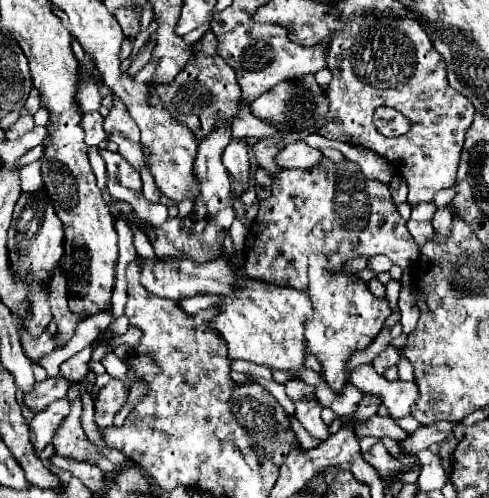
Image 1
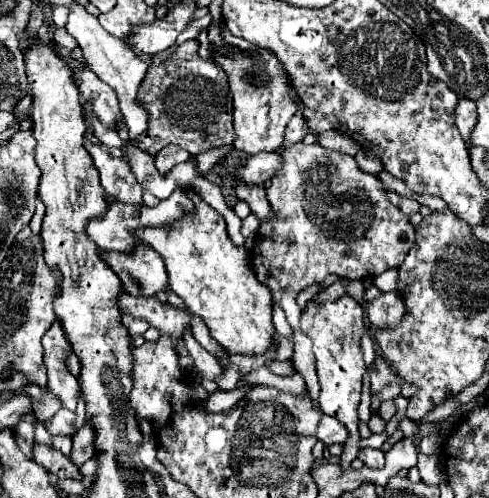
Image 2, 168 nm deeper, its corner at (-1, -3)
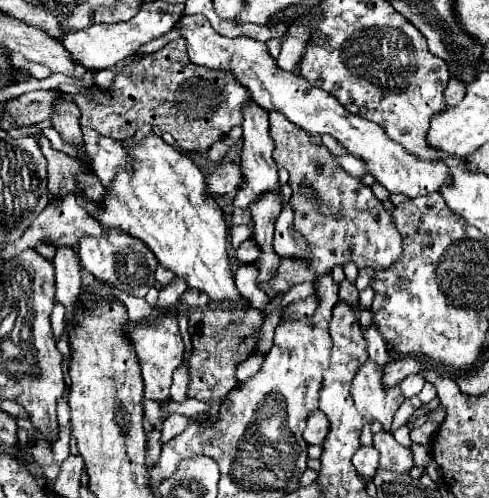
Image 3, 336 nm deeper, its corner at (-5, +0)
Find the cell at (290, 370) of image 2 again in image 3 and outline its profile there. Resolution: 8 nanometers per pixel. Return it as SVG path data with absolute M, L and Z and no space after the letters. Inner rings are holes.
M254 354L250 356L243 364L240 364L237 367L237 381L243 382L247 378L254 376L260 370L263 361L264 355Z

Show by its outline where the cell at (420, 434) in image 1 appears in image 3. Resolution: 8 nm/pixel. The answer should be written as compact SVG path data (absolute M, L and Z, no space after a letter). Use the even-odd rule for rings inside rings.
M379 432L373 438L373 446L381 452L381 462L379 468L383 470L393 470L393 472L409 472L413 464L413 454L409 448L397 444L391 432Z

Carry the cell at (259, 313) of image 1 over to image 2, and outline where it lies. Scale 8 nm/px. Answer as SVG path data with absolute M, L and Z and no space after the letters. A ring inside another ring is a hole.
M189 187L187 193L195 205L193 213L175 225L141 227L135 229L133 235L163 257L171 289L185 299L195 315L203 317L217 343L229 353L265 353L275 331L271 323L271 293L247 267L247 251L233 247L225 231L225 219L209 207L193 187Z

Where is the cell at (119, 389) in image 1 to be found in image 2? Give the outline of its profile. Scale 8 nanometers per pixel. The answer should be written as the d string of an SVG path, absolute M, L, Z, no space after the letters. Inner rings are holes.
M85 423L77 431L77 435L73 437L73 449L71 449L69 459L71 459L71 463L75 467L81 467L87 459L91 459L91 455L93 455L93 449L91 449L91 427Z

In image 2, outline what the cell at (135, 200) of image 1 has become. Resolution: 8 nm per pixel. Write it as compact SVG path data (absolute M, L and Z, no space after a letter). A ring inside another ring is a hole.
M85 141L85 147L95 161L95 167L101 175L101 185L107 195L113 195L123 203L143 203L141 201L143 189L123 159L111 157L109 151L103 151L101 147L89 141Z

